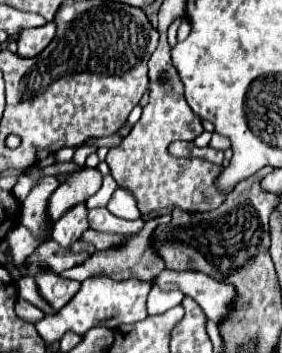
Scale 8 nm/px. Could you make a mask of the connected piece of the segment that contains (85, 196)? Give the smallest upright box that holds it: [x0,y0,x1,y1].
[50,167,102,221]

